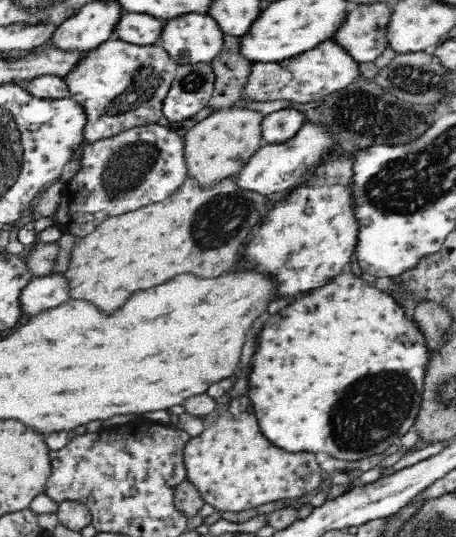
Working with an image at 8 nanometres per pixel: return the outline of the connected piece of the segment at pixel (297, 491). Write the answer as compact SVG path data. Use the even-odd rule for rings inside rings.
M236 398L234 402L230 402L213 424L186 443L184 465L187 468L187 478L198 487L204 502L220 512L241 512L274 500L300 498L315 493L323 479L322 467L313 452L286 452L274 446L262 434L262 428L254 414L254 404L248 398Z

